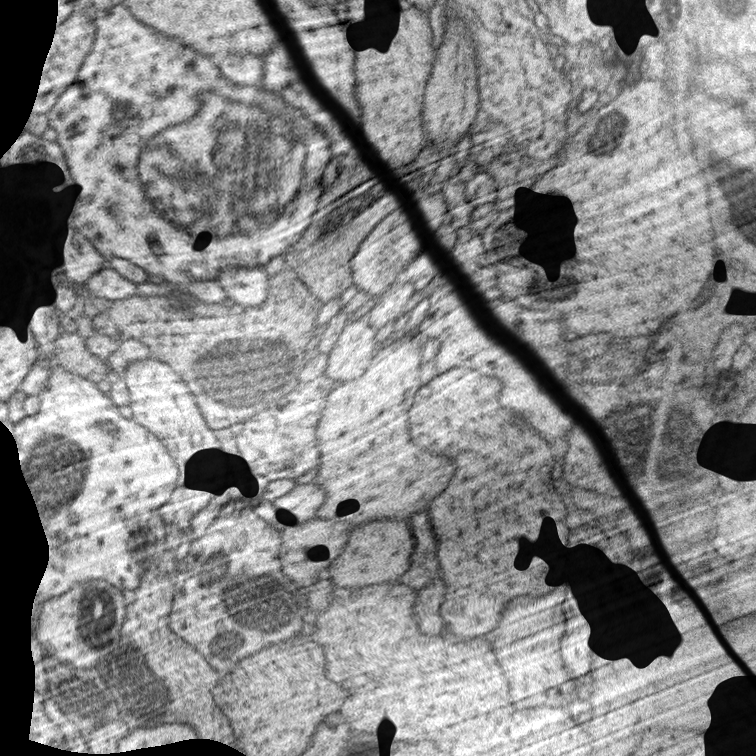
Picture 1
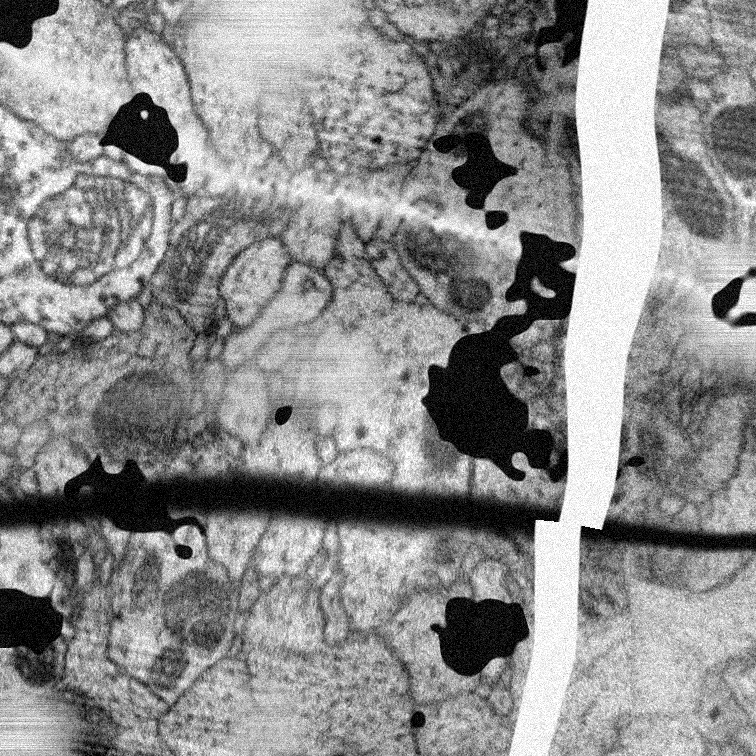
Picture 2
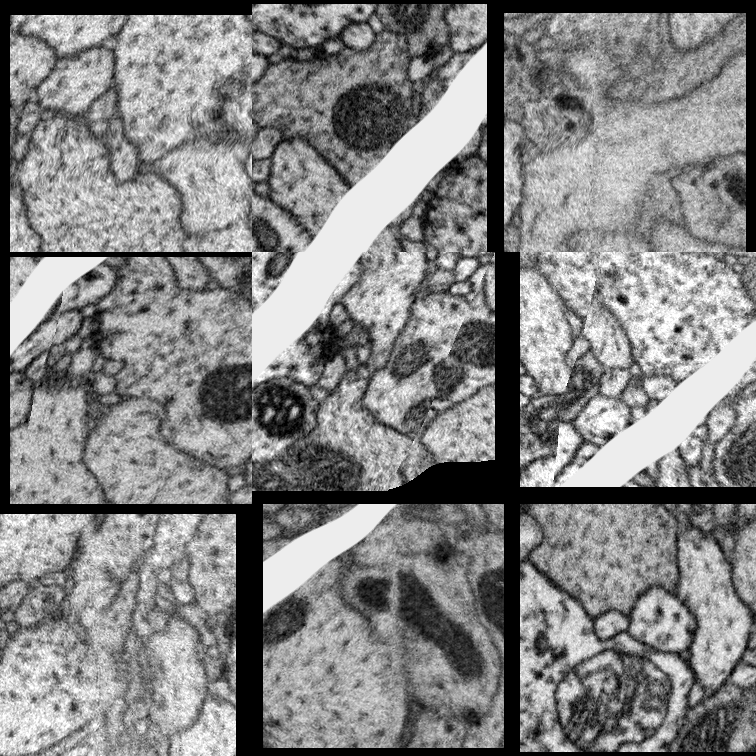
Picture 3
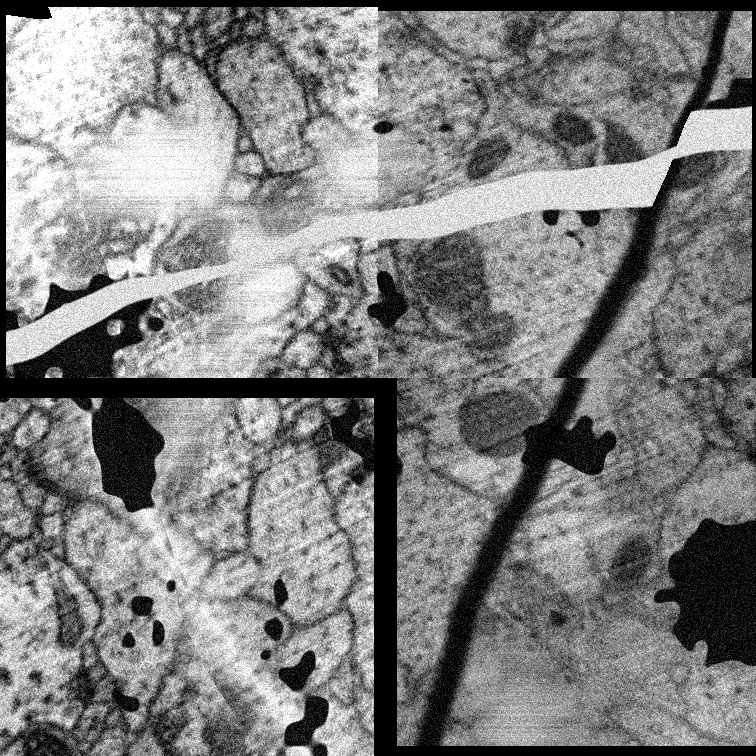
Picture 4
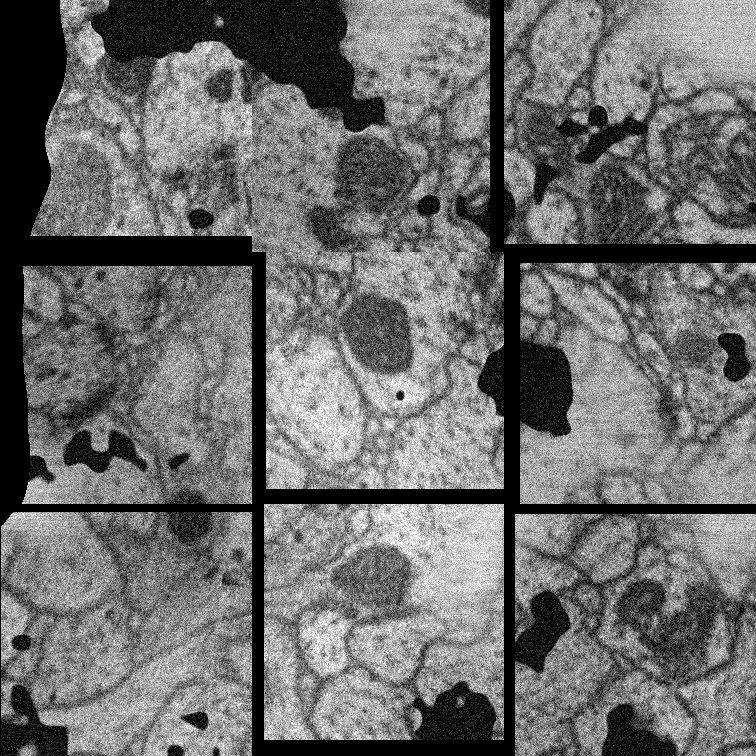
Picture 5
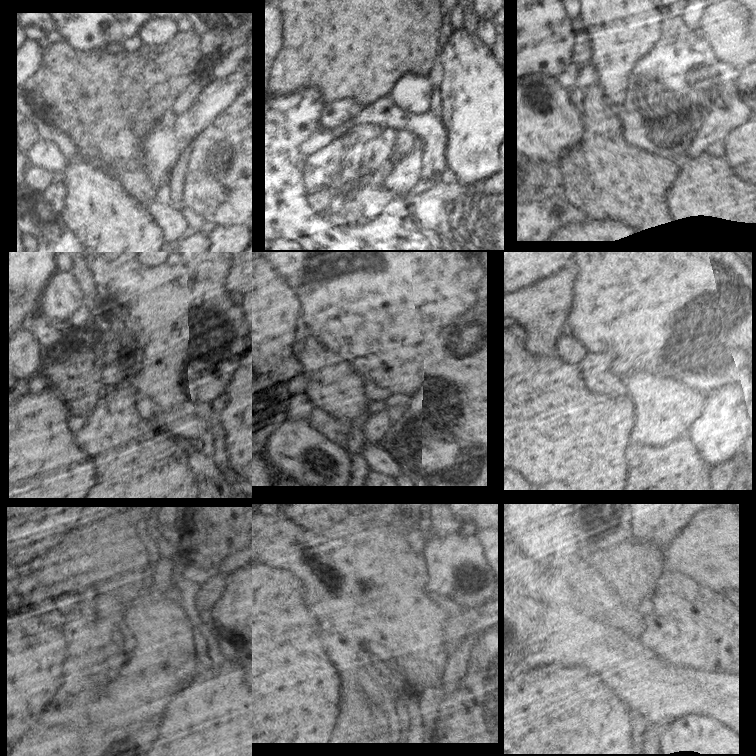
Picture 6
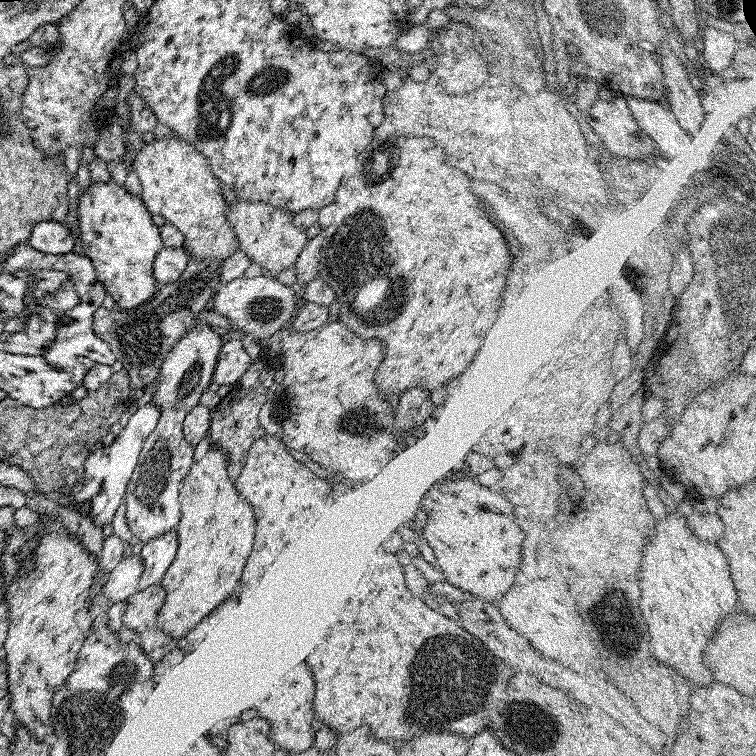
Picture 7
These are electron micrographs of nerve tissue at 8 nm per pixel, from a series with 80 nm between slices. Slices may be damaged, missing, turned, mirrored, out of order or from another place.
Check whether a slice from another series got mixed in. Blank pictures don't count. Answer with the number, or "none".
none

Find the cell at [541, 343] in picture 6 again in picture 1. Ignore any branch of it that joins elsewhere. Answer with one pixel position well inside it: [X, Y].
[375, 558]

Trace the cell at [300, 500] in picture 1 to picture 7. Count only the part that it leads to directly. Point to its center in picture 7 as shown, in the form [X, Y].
[158, 556]

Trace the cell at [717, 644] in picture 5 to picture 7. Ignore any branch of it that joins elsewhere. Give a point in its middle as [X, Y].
[107, 703]

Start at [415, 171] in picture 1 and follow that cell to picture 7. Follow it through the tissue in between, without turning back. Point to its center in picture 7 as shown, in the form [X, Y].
[140, 339]

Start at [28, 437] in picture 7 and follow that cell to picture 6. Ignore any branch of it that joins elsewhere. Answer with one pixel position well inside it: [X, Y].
[104, 101]

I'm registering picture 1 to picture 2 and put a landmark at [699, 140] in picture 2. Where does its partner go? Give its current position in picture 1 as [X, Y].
[752, 151]

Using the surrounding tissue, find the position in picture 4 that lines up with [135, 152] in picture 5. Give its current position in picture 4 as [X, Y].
[675, 238]

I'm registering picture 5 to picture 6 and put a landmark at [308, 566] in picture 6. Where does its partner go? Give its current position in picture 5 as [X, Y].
[253, 83]

